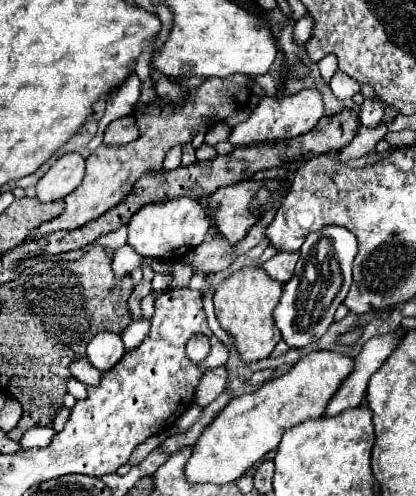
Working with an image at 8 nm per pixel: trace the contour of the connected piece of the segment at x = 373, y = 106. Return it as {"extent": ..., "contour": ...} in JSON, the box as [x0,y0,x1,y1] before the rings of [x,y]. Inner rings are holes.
{"extent":[359,96,387,128],"contour":[[[379,96],[365,98],[363,104],[361,104],[361,114],[359,114],[361,124],[363,126],[371,126],[371,128],[377,126],[385,116],[385,108],[387,108],[387,104]]]}

